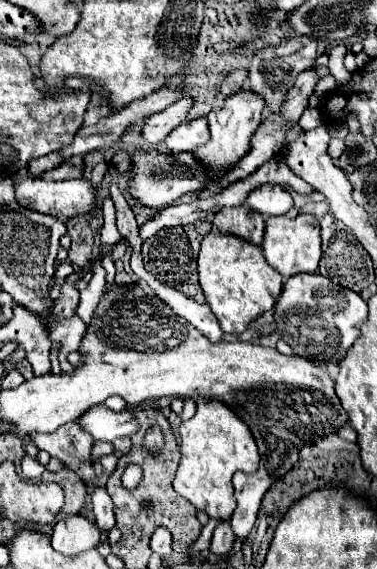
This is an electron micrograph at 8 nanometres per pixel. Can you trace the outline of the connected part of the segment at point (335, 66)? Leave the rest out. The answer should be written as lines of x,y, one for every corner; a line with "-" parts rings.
337,45
335,49
329,51
329,63
327,63
327,67
329,67
331,75
337,79
337,87
339,87
339,85
345,85
345,81
351,79
351,73
349,73
349,71
345,69
345,65
343,65
345,53
347,53
345,45

